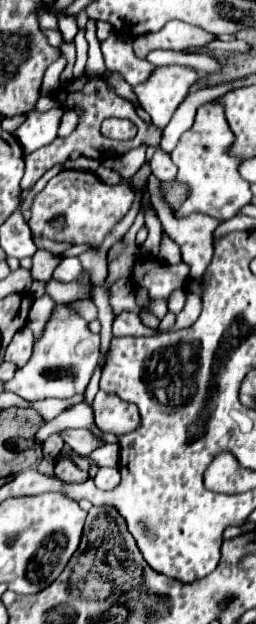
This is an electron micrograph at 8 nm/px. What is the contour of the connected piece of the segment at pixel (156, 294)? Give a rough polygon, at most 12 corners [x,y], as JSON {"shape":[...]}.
{"shape":[[139,265],[137,285],[147,287],[149,311],[161,320],[167,297],[185,287],[189,267]]}

